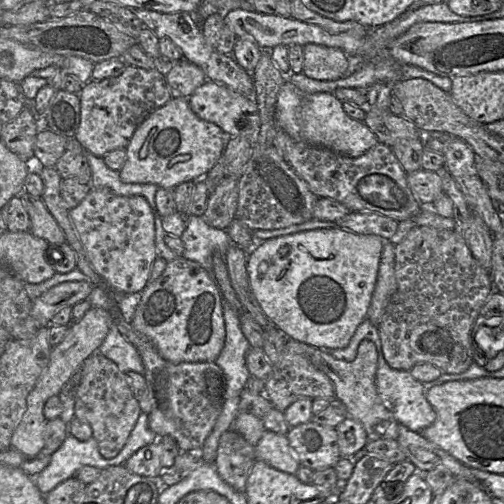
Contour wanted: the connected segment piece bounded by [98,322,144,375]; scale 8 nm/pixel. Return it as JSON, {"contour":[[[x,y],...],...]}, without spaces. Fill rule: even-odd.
{"contour":[[[115,322],[98,352],[115,362],[122,372],[133,371],[144,375],[144,365],[138,350],[121,334]]]}

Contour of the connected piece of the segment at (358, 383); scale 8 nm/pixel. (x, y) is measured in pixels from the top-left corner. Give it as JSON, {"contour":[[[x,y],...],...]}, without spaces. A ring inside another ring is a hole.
{"contour":[[[362,340],[360,342],[353,362],[336,359],[326,349],[314,346],[307,346],[307,357],[315,367],[330,378],[335,388],[335,397],[344,404],[348,415],[362,424],[369,440],[397,440],[399,423],[377,391],[375,378],[378,357],[372,341]]]}

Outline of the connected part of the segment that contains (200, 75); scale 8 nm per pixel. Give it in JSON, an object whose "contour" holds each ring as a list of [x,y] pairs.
{"contour":[[[184,58],[174,62],[165,78],[171,98],[189,98],[198,87],[207,81],[204,71]]]}

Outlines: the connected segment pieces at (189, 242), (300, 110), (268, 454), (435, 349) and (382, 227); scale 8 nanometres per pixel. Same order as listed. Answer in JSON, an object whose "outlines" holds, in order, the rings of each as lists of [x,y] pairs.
{"outlines":[[[[189,215],[187,218],[187,226],[180,237],[184,244],[184,252],[182,257],[198,262],[208,272],[213,272],[213,254],[221,252],[226,255],[232,241],[226,230],[217,229],[210,226],[202,216]]],[[[286,80],[277,95],[275,119],[277,126],[295,141],[321,146],[348,157],[359,157],[378,143],[364,121],[351,118],[333,93],[306,93]]],[[[265,430],[254,451],[256,459],[289,474],[296,474],[300,466],[286,435]]],[[[414,226],[404,239],[395,245],[395,277],[396,289],[391,295],[385,308],[381,321],[378,325],[378,332],[381,340],[381,347],[384,358],[393,369],[409,371],[419,363],[431,363],[438,367],[443,373],[460,374],[465,372],[474,362],[472,352],[471,330],[482,307],[489,296],[495,291],[490,271],[485,270],[472,255],[464,237],[455,232],[454,229],[437,229],[428,226]]],[[[350,211],[335,224],[357,234],[373,234],[384,240],[389,240],[398,229],[398,222],[393,218],[371,212]]]]}

